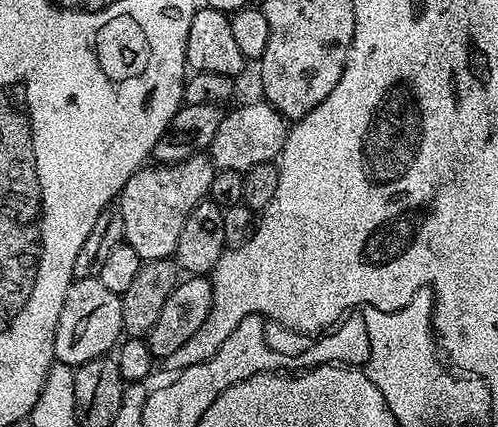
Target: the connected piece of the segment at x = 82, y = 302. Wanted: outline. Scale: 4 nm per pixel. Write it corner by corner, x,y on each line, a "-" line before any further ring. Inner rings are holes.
99,278
74,279
67,290
67,298
63,298
63,310
59,314
53,347
54,361
58,365
70,366
91,362
91,358
110,355
118,347
122,336
123,310
120,295
107,290

